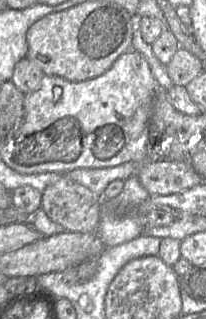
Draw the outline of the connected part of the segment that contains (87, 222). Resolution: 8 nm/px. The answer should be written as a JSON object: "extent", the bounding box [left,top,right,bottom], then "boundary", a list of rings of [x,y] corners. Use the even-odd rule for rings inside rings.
{"extent":[41,176,102,233],"boundary":[[[65,176],[46,187],[41,207],[69,232],[96,233],[102,216],[102,198]]]}

